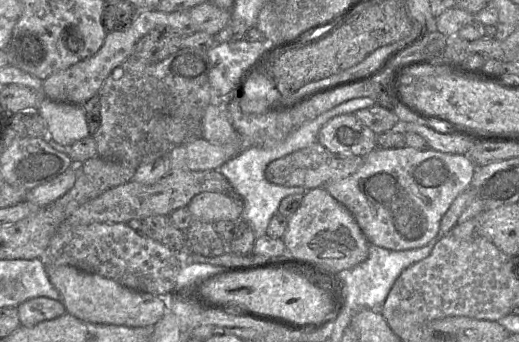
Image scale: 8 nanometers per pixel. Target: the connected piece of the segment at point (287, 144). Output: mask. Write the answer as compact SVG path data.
M368 97L354 98L333 107L322 113L315 119L306 122L294 130L284 141L274 147L250 146L239 155L225 162L218 169L230 182L234 192L243 202L243 212L241 221L247 223L253 230L257 238L266 235L266 230L271 217L278 212L281 200L292 194L304 195L307 190L303 187L286 187L277 184L277 172L287 169L287 165L278 165L279 159L288 154L306 148L317 142L317 136L321 127L331 118L345 113L355 113L356 111L368 108L376 104L376 101Z

